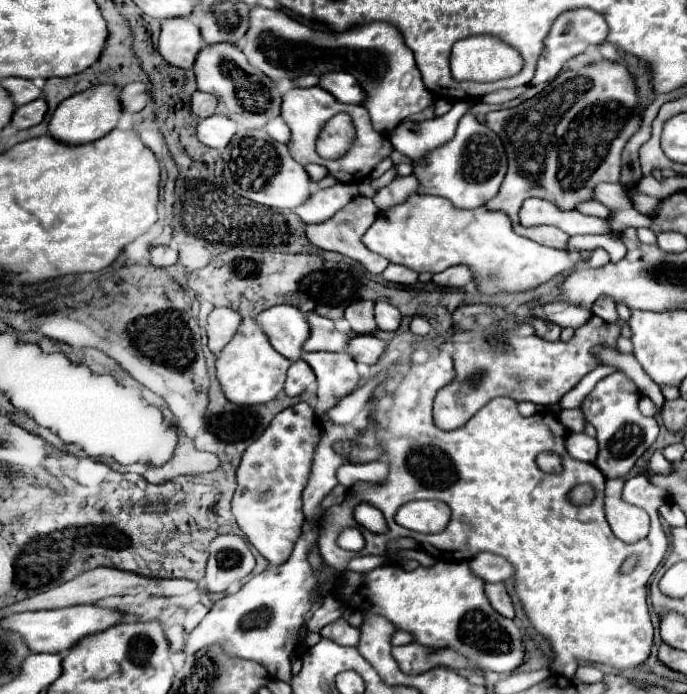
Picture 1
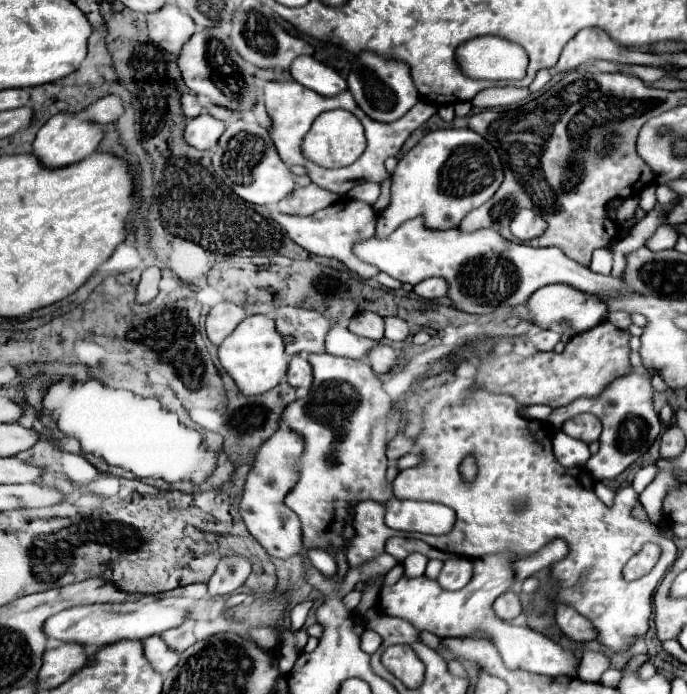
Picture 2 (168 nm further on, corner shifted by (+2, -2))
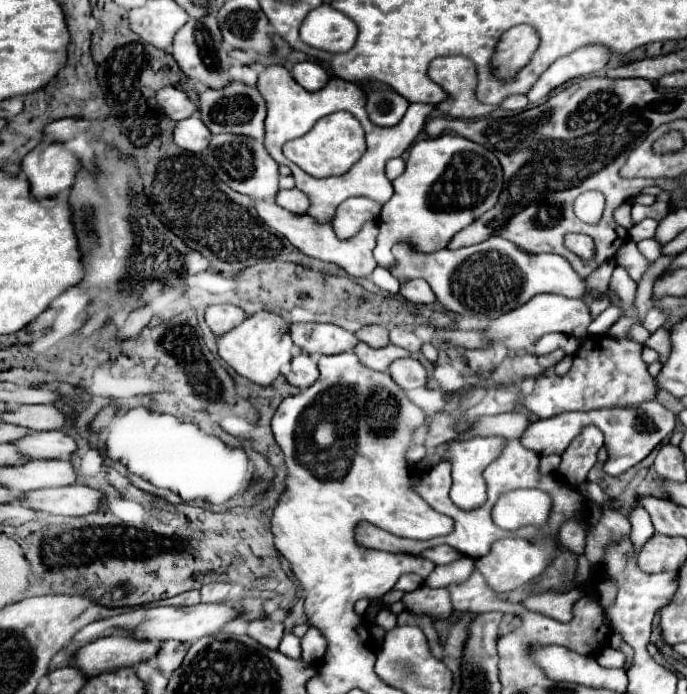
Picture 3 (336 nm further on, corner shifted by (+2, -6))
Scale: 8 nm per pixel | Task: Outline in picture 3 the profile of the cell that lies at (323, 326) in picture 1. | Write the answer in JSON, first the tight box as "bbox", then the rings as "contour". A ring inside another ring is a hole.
{"bbox":[352,342,410,372],"contour":[[[360,342],[360,344],[354,346],[352,352],[360,358],[362,364],[366,364],[368,368],[380,370],[380,372],[386,372],[388,366],[390,366],[390,362],[394,362],[396,358],[406,358],[406,356],[410,356],[408,350],[398,348],[398,346],[394,346],[394,344],[388,344],[388,346],[384,346],[384,348],[378,350],[378,348],[370,348],[370,346],[366,346],[366,344]]]}

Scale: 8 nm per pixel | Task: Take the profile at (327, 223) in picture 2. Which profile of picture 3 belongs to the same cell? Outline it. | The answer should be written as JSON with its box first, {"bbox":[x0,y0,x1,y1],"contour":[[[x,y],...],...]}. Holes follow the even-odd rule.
{"bbox":[256,200,378,278],"contour":[[[264,200],[256,202],[256,210],[258,210],[258,216],[270,228],[284,234],[290,240],[290,244],[294,244],[300,252],[304,252],[310,258],[338,264],[354,278],[368,278],[372,274],[372,270],[378,266],[372,258],[372,248],[374,248],[374,242],[378,236],[378,222],[374,222],[374,220],[368,220],[356,236],[352,236],[348,240],[340,240],[332,228],[332,222],[318,222],[314,216],[308,216],[308,214],[302,214],[302,216],[292,214],[288,210],[282,210],[276,202],[264,202]]]}

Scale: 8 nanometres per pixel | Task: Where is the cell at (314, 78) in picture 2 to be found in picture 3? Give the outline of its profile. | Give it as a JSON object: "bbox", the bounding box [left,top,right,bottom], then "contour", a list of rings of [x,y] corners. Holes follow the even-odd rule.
{"bbox":[292,60,330,92],"contour":[[[310,60],[298,62],[298,64],[292,68],[292,76],[294,76],[294,80],[296,80],[302,88],[306,88],[306,90],[310,90],[310,92],[322,90],[322,88],[328,84],[328,80],[330,80],[328,74],[326,74],[326,70],[324,70],[320,64],[310,62]]]}

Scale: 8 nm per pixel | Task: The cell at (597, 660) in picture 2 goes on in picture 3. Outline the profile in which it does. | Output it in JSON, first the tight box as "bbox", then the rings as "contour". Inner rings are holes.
{"bbox":[596,648,624,668],"contour":[[[606,648],[602,650],[598,656],[596,656],[596,662],[602,666],[602,668],[622,668],[624,666],[624,654],[614,650],[614,648]]]}

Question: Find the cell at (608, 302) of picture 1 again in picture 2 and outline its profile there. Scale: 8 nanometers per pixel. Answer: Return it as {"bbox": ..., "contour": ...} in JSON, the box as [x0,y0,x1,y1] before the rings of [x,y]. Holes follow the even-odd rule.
{"bbox":[608,312,632,330],"contour":[[[612,312],[608,318],[614,326],[618,326],[620,330],[628,330],[632,326],[632,318],[628,312]]]}

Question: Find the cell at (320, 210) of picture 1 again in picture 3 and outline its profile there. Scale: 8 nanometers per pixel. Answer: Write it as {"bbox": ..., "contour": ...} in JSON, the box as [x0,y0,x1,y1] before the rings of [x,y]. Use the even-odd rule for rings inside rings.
{"bbox":[276,188,310,214],"contour":[[[298,188],[280,190],[276,194],[276,204],[294,214],[306,214],[310,208],[310,198],[306,194],[302,194],[302,190],[298,190]]]}

